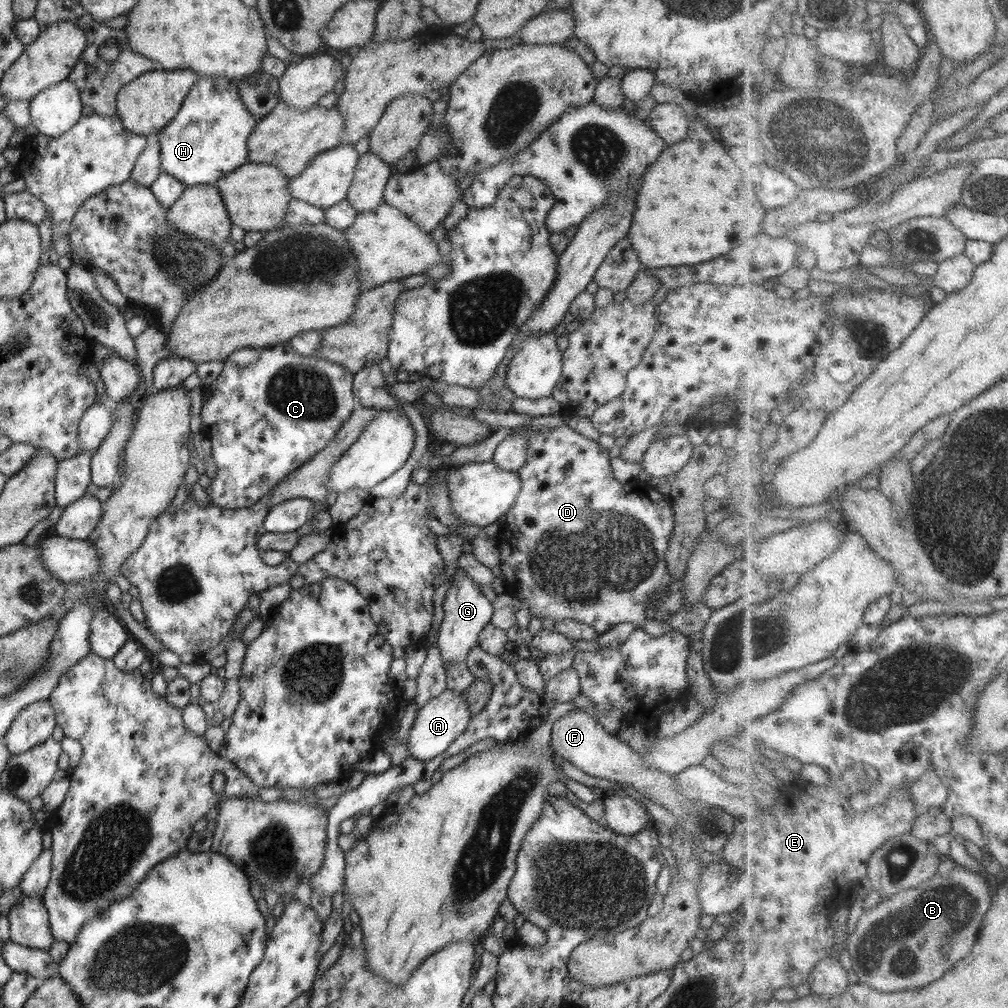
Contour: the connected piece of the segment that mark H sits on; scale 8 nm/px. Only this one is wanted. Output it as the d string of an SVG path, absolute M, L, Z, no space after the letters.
M225 76L201 77L186 95L178 115L158 134L161 170L186 187L214 185L248 160L247 138L258 123L242 100L236 81Z

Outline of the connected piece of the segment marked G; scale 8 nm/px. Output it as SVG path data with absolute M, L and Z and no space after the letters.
M458 567L452 578L454 579L444 600L444 617L438 628L438 642L436 642L445 668L451 662L465 662L468 653L479 644L479 634L491 622L494 614L493 604L483 595L480 586L474 583L461 568Z

